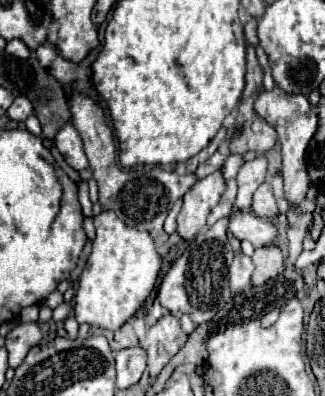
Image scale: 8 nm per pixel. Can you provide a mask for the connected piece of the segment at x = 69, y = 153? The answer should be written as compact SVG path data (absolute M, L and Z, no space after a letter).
M67 122L57 134L55 134L55 146L57 150L63 154L65 162L75 168L75 170L85 170L87 164L87 156L83 152L83 142L79 132L73 128L71 122Z

